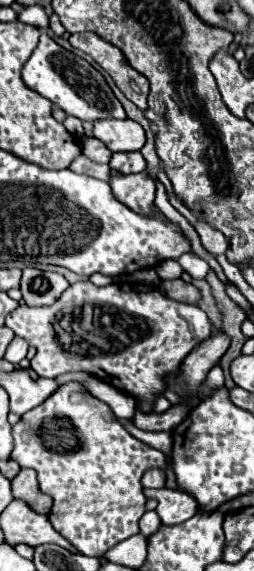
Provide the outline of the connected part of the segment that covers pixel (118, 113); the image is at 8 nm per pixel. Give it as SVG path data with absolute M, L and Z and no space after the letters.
M47 32L41 34L39 46L25 62L21 76L29 88L49 98L55 106L65 110L69 116L77 116L81 120L91 120L91 122L99 118L121 118L121 120L127 118L121 102L115 98L103 74L97 68L93 68L85 58L59 46L51 36L47 36Z

